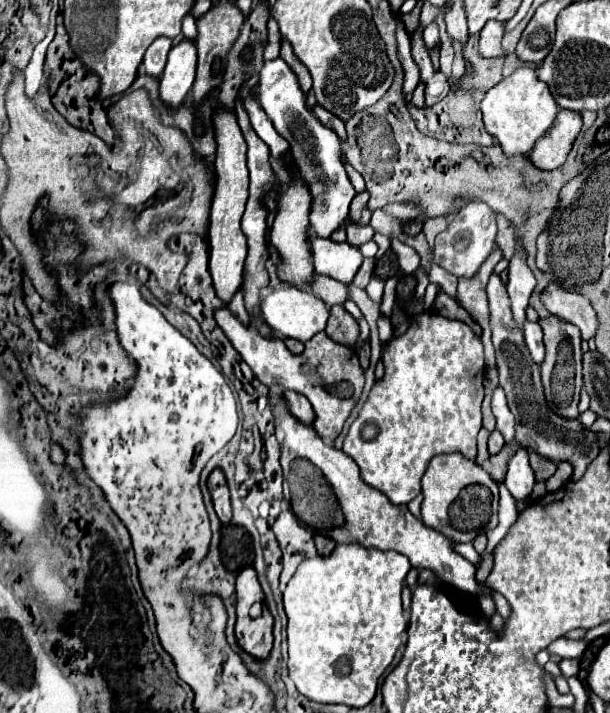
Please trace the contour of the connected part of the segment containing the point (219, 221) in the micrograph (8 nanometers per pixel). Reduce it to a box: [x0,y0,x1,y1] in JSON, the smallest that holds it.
[209,109,249,303]

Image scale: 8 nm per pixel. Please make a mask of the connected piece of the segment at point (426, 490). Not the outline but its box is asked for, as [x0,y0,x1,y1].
[421,453,499,543]

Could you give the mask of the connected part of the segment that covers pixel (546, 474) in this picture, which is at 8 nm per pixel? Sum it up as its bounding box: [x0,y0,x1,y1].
[529,453,557,481]

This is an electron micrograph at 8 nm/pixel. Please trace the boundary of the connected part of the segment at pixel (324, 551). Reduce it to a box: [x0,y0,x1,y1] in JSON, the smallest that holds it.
[315,535,335,555]

